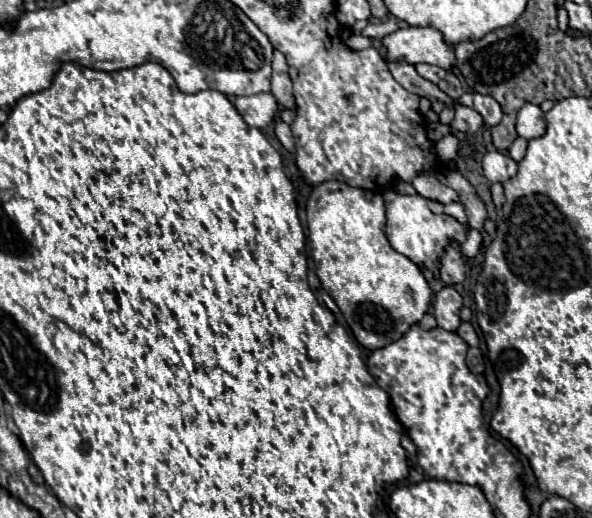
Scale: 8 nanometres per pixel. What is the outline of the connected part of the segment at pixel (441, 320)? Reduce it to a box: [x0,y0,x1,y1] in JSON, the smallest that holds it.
[433,287,463,331]

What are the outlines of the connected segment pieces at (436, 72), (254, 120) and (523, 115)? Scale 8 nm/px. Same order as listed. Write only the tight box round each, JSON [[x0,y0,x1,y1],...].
[[415,65,445,83],[233,93,277,129],[517,103,545,139]]

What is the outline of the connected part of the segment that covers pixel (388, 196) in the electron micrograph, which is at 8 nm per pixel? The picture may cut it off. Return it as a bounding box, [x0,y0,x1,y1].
[383,187,467,269]

